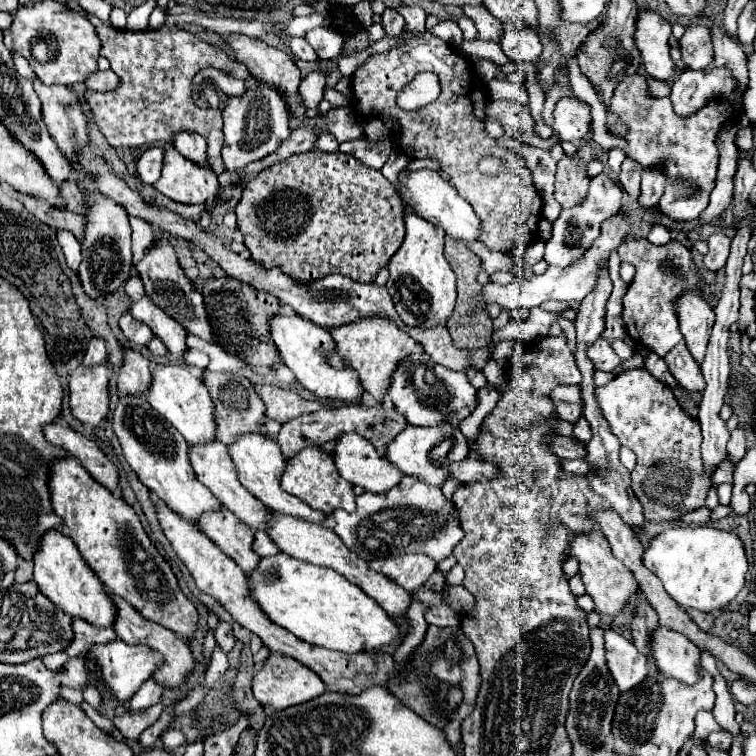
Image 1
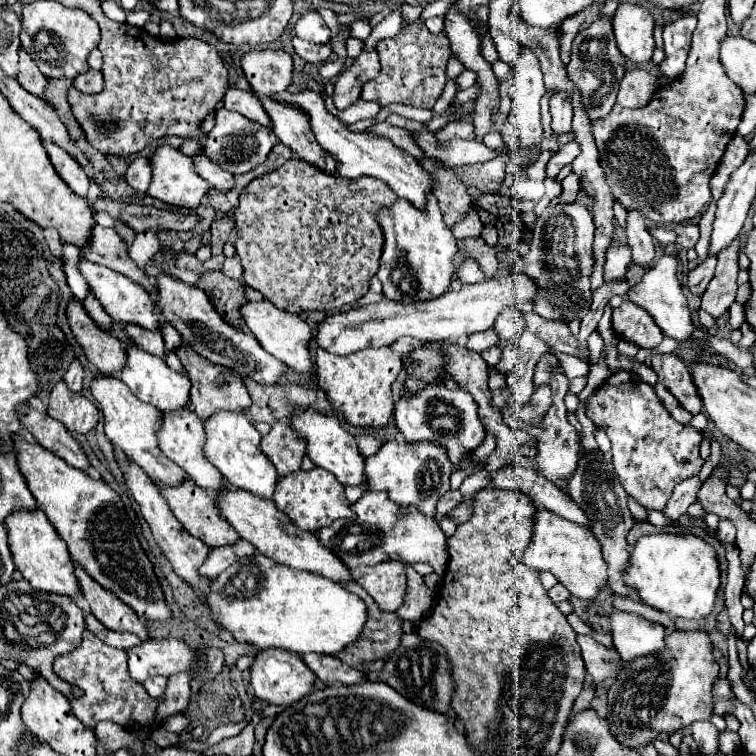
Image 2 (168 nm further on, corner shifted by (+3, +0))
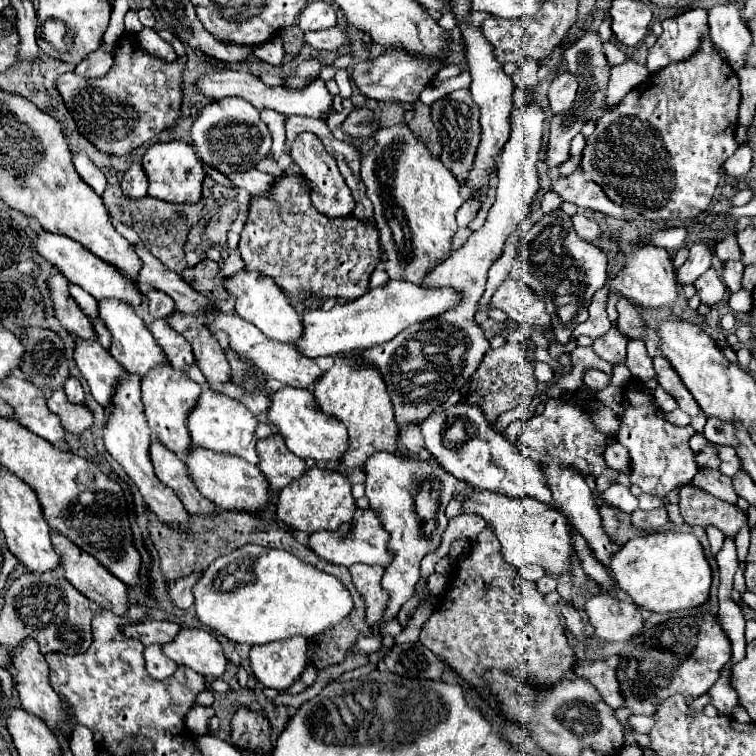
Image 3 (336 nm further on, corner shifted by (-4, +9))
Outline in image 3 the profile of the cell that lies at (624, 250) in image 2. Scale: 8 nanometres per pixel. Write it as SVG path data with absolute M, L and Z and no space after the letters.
M580 212L572 216L572 222L574 222L574 230L578 232L578 236L588 242L592 242L602 236L602 230L600 230L600 226L596 224L596 220L586 218L586 216L580 214Z

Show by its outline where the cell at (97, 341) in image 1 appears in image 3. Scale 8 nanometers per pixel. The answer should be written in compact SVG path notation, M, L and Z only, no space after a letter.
M70 376L70 378L66 380L64 390L66 390L66 394L68 394L68 400L70 400L70 402L74 402L74 404L84 402L84 388L82 388L82 382L80 382L80 380L76 380L74 376Z

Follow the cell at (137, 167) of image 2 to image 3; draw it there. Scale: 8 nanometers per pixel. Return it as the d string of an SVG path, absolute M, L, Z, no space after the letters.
M134 162L126 170L126 174L122 178L122 190L130 198L142 198L142 196L146 196L148 176L146 176L146 172L144 172L144 168L142 168L140 162Z

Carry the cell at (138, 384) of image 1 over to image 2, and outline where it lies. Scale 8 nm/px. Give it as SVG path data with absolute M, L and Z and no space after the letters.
M69 299L67 303L67 321L71 333L75 335L75 341L81 345L85 357L99 369L99 373L113 375L123 367L125 363L123 343L117 337L101 331L91 321L83 305L75 299Z

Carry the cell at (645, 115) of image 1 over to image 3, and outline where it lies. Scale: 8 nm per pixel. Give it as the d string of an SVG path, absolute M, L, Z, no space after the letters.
M704 36L692 58L650 74L642 84L630 90L620 104L604 110L596 122L596 132L586 140L582 152L584 176L600 184L610 200L646 220L696 218L712 202L720 180L720 166L734 154L738 108L740 80L730 64L726 64L726 60L716 52L710 36Z

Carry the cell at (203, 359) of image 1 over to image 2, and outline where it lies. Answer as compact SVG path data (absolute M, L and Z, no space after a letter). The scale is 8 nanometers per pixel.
M163 321L163 329L161 329L161 335L165 339L165 345L167 345L167 351L175 351L179 345L181 345L181 337L175 329L171 329L171 325L167 325L167 321Z

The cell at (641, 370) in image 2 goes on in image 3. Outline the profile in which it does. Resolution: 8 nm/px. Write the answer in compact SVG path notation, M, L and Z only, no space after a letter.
M641 339L628 340L628 356L626 366L630 368L632 376L640 382L648 382L650 378L656 378L652 358L646 352L646 344Z

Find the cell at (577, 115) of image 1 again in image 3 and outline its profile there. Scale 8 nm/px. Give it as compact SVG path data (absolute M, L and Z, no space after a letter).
M560 72L550 88L548 88L548 100L554 114L566 114L572 110L572 104L578 94L578 80L570 72Z

